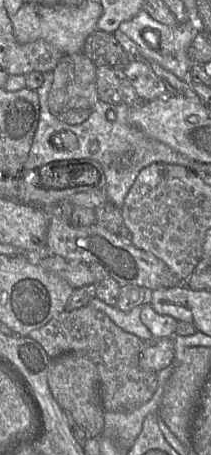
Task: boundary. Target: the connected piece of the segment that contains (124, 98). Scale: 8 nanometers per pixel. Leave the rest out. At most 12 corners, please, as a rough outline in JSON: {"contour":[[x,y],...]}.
{"contour":[[97,66],[99,100],[140,105],[122,70]]}

